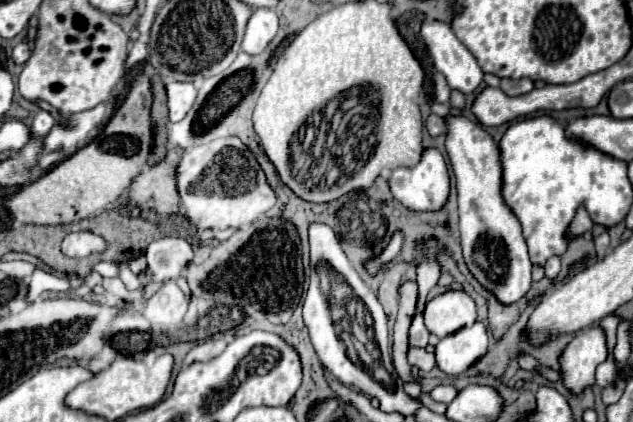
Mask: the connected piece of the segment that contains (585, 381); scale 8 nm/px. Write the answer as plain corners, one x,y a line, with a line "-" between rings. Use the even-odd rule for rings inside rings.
602,327
576,335
560,359
564,385
572,393
580,393
584,387
590,387
594,383
596,367
606,361
606,357
608,345

